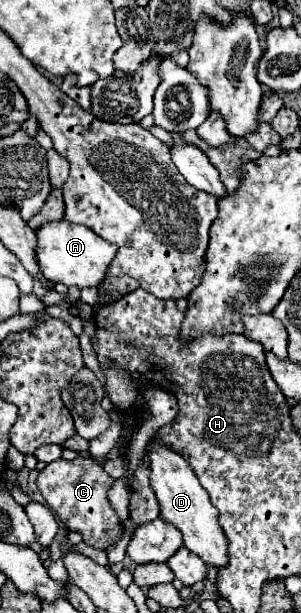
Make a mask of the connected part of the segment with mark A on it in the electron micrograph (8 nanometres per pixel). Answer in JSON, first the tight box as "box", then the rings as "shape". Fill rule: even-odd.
{"box":[37,221,117,287],"shape":[[[69,221],[47,223],[37,231],[37,259],[47,281],[63,283],[67,287],[99,287],[107,275],[107,267],[117,253],[117,245],[101,239],[89,227],[81,227]]]}

